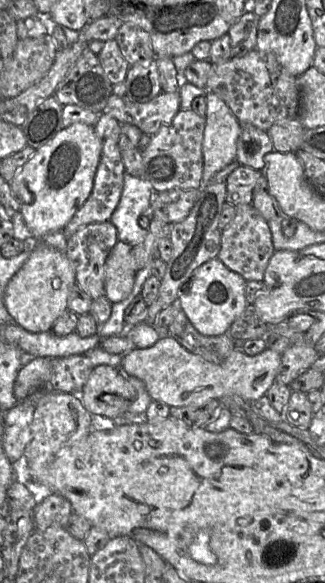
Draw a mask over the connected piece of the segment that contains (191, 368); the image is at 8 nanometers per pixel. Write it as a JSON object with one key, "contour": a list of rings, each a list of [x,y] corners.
{"contour":[[[162,337],[151,347],[135,348],[122,356],[119,369],[123,374],[143,381],[152,400],[163,402],[170,407],[200,407],[209,400],[220,400],[227,395],[237,395],[249,402],[258,400],[275,382],[280,363],[281,355],[268,348],[255,356],[248,356],[240,348],[236,348],[221,363],[212,363],[187,351],[172,337]]]}

